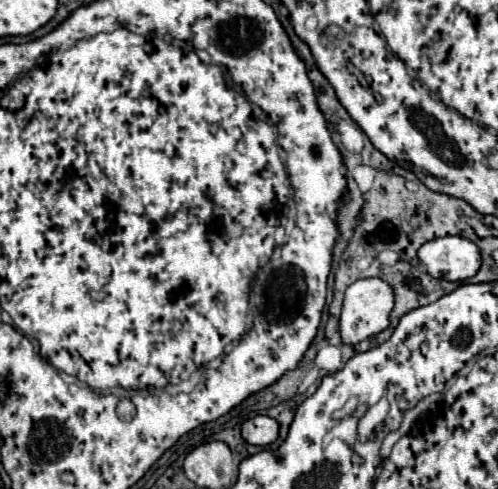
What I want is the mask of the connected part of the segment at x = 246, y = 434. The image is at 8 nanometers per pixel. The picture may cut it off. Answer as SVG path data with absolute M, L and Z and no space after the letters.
M254 416L242 424L242 438L254 446L268 446L278 440L280 424L270 416Z

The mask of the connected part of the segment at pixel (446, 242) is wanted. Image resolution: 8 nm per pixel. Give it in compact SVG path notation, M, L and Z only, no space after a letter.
M462 236L430 240L418 250L418 258L428 274L444 280L472 278L482 266L480 248Z

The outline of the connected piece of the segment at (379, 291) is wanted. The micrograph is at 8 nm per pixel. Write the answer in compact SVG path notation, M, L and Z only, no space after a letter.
M364 278L356 280L348 286L344 296L344 308L340 314L340 334L346 344L358 344L382 330L390 324L390 312L394 308L394 288L386 284L382 278Z

